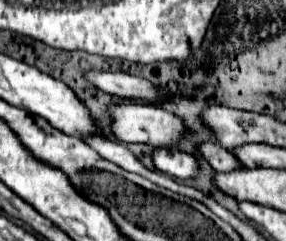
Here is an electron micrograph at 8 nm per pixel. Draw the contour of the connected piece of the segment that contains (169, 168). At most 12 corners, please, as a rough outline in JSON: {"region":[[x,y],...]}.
{"region":[[166,147],[152,151],[158,171],[190,179],[198,169],[194,155]]}

